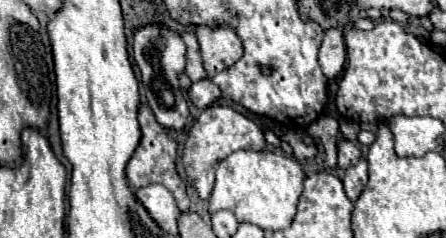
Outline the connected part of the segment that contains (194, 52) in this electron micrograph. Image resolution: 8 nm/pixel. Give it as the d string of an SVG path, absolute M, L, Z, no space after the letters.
M182 32L182 38L188 46L186 50L186 74L188 78L194 82L194 80L206 80L206 70L202 66L202 58L200 58L200 48L198 48L198 40L192 32Z

